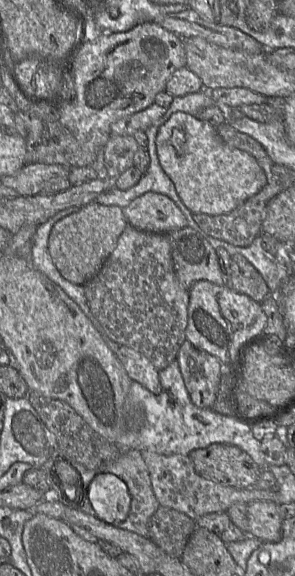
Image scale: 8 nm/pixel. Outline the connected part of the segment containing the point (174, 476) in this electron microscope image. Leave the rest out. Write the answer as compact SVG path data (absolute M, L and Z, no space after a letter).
M150 450L141 451L147 466L151 487L160 506L184 513L194 521L211 513L223 513L235 503L274 501L276 492L258 489L255 486L237 489L205 479L195 471L189 455L163 455Z

